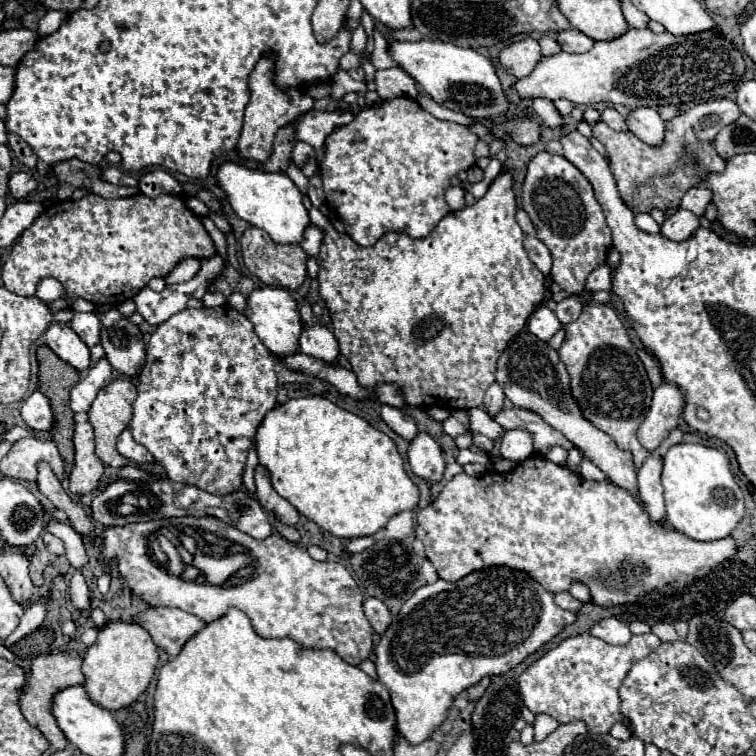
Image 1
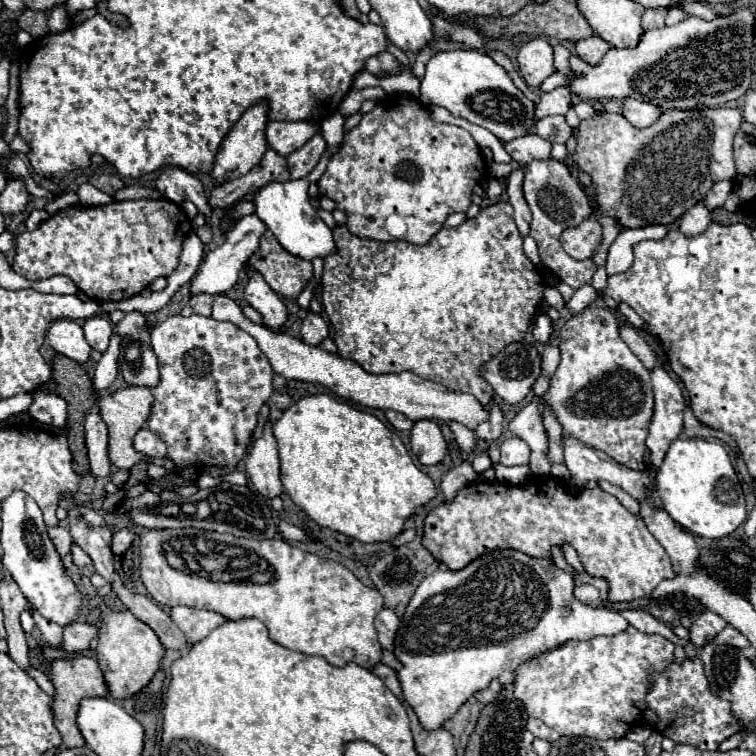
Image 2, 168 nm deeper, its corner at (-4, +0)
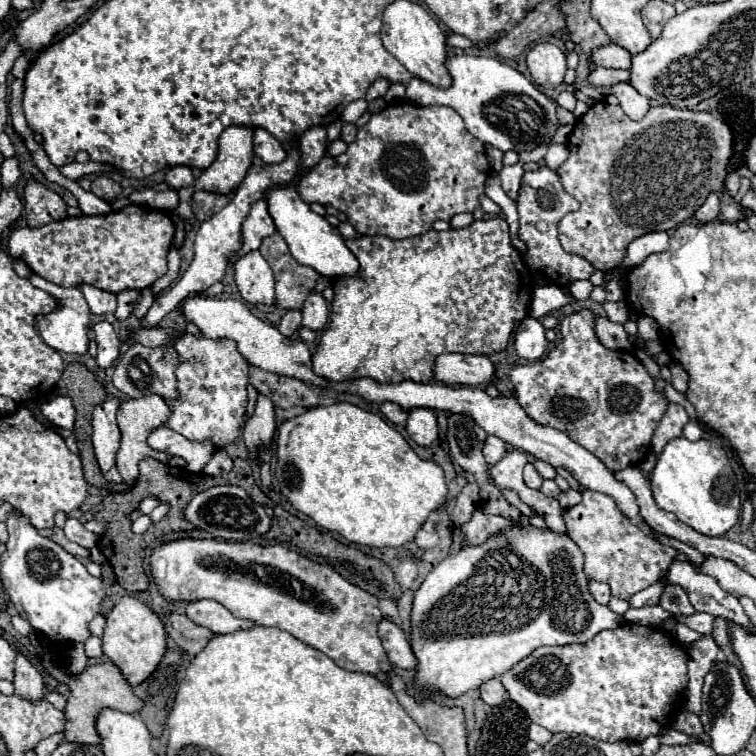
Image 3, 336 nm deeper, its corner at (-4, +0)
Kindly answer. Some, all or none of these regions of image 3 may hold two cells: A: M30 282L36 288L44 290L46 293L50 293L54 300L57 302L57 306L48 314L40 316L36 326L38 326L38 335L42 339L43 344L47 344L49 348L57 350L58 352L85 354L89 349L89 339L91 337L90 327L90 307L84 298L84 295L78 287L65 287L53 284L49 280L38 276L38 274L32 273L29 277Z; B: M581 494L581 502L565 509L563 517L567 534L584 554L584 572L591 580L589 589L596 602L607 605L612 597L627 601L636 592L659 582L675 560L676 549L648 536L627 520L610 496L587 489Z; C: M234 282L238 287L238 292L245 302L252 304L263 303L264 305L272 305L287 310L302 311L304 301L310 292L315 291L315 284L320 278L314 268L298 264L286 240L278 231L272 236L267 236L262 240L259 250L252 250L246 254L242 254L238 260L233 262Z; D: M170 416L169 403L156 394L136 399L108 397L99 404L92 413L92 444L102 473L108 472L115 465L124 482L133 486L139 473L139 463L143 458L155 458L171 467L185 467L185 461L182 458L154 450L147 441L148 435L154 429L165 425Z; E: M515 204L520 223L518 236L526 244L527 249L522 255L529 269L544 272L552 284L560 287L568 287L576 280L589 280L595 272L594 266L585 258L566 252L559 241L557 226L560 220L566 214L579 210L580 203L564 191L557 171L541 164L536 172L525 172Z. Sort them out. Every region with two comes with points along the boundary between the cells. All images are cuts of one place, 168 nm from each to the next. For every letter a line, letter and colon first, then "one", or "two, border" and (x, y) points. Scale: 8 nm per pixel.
A: one
B: two, border (591, 581), (593, 579), (603, 581), (609, 587), (612, 596)
C: two, border (259, 250), (274, 276), (275, 302)
D: two, border (123, 398), (116, 413), (120, 441), (115, 456), (115, 464)
E: one

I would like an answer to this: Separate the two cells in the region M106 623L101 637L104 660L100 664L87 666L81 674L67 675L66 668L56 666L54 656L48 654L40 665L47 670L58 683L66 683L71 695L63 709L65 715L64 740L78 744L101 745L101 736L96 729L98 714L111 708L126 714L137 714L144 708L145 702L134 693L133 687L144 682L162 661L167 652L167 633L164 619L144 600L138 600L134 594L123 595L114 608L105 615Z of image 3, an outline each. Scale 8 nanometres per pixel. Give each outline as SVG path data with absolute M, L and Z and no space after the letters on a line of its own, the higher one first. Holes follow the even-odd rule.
M134 594L123 595L114 608L105 615L106 623L101 637L105 658L116 664L130 686L136 687L144 682L162 661L167 652L167 633L164 619L144 600L138 600Z
M48 654L44 660L39 660L40 665L47 670L58 683L66 683L71 690L71 695L63 709L65 715L64 740L78 744L101 745L101 736L96 729L98 714L101 710L111 708L126 714L137 714L144 708L145 702L134 693L133 687L128 684L120 668L104 658L100 664L87 666L81 674L67 675L66 668L56 666L54 656Z

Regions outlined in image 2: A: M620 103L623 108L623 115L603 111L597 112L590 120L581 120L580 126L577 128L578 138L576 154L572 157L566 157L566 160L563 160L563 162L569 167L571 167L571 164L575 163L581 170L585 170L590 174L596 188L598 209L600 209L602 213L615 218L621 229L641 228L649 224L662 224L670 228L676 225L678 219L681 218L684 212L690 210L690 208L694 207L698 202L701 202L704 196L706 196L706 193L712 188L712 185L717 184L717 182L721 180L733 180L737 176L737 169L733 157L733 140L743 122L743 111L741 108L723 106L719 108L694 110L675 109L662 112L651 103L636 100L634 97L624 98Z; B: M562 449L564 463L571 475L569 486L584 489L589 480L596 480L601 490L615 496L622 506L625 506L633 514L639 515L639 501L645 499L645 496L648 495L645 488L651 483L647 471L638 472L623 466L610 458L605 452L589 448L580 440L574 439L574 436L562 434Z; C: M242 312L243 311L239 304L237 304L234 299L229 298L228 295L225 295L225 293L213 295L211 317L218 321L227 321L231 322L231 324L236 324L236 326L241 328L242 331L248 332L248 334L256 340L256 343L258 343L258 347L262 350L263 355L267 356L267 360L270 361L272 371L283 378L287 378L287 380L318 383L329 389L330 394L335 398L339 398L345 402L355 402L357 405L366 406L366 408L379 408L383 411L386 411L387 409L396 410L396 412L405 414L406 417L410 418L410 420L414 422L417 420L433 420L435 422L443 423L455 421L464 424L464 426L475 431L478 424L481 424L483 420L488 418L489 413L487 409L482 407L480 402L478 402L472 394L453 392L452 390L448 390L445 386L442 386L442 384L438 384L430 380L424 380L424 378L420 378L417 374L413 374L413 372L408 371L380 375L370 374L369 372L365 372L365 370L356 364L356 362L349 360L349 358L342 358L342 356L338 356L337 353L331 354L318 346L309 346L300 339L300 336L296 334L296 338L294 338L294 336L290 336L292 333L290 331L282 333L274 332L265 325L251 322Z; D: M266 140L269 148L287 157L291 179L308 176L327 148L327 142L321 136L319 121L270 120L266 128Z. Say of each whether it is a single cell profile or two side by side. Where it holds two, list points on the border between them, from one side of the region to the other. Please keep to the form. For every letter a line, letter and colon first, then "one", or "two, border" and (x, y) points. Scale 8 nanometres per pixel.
A: two, border (663, 112), (654, 123), (641, 128), (633, 125), (622, 115)
B: two, border (596, 480), (605, 479), (608, 482), (614, 483), (638, 501)
C: one
D: two, border (320, 134), (316, 133), (286, 156)

